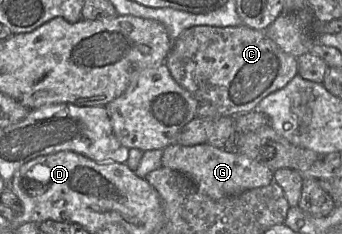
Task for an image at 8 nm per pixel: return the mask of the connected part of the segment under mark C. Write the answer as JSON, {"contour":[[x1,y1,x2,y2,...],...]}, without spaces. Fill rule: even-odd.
{"contour":[[245,25,233,27,195,26,185,30,174,42,165,62,173,79,187,90,198,102,210,103,218,111,219,117,236,117,237,115,251,112,256,109,259,102,269,94,285,87,298,74,297,58,284,52,267,35,265,30,255,30]]}

